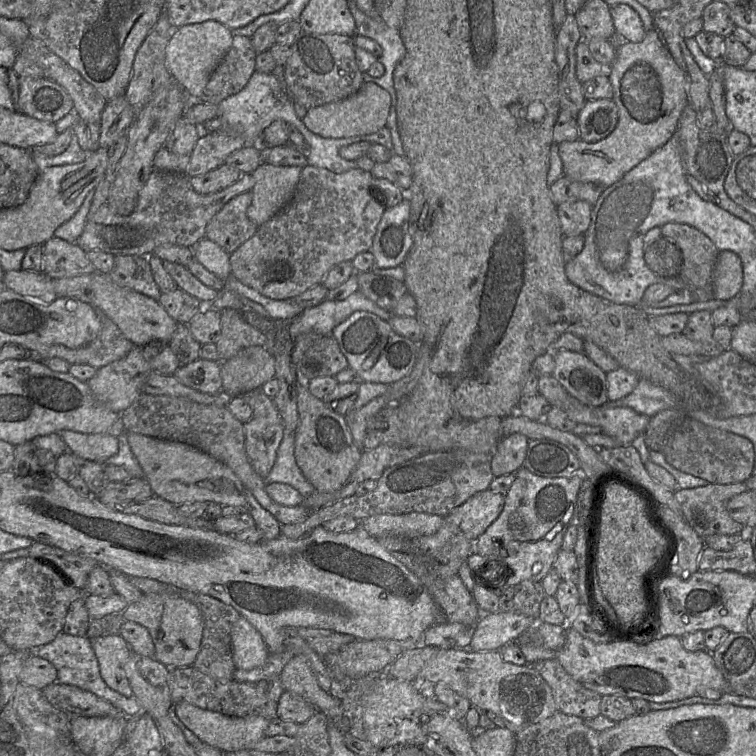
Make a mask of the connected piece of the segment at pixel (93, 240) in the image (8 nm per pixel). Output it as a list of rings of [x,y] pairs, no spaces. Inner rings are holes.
[[[153,170],[140,190],[134,211],[128,216],[115,213],[108,203],[84,226],[77,240],[86,251],[96,250],[113,255],[149,256],[161,245],[192,247],[205,237],[205,229],[212,217],[235,196],[251,191],[255,181],[251,173],[243,174],[234,184],[211,194],[199,194],[191,186],[186,174]]]

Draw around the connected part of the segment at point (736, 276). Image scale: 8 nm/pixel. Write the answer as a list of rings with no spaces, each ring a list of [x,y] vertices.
[[[732,251],[719,252],[713,273],[714,298],[722,301],[735,299],[742,285],[743,269],[739,256]]]

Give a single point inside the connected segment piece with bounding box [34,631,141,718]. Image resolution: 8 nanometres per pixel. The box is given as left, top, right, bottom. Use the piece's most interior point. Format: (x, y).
(75, 661)

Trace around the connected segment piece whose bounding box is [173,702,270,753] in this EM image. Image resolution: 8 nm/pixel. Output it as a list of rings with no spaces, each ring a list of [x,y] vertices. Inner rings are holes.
[[[187,702],[174,704],[173,708],[181,722],[202,742],[218,748],[223,753],[253,749],[254,745],[266,736],[266,729],[270,722],[262,716],[226,716],[219,712],[199,708]]]

